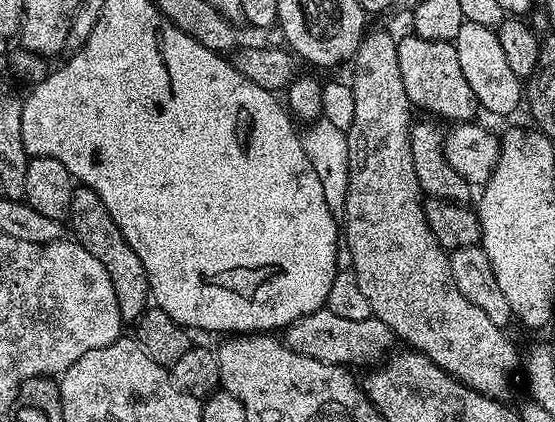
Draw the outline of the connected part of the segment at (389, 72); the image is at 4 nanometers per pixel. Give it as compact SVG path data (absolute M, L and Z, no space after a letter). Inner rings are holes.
M376 29L365 32L364 37L360 40L360 45L356 49L355 57L351 58L352 78L350 84L354 95L354 121L347 129L348 135L348 154L350 155L350 179L348 180L348 190L346 191L346 203L344 204L344 215L342 218L342 239L346 243L350 243L350 255L352 256L352 274L358 279L358 288L362 290L362 295L366 295L366 300L370 302L372 308L372 316L377 317L382 323L386 323L386 327L390 327L390 331L397 338L404 340L405 346L411 347L416 352L426 355L435 363L442 371L446 371L450 376L461 381L463 385L469 385L474 391L478 391L482 395L492 397L495 401L507 402L508 396L512 393L512 380L518 377L518 370L522 365L522 357L516 353L516 345L507 337L505 330L495 325L493 320L485 315L479 307L474 307L474 303L470 303L470 299L466 299L466 295L462 295L462 291L458 291L458 283L454 283L454 275L450 271L450 263L448 262L449 254L438 243L438 239L434 239L434 231L430 231L430 227L426 223L426 215L424 214L424 202L422 200L422 190L418 183L418 175L414 171L414 159L410 151L410 131L414 124L414 106L411 99L406 95L406 87L402 84L402 70L398 68L398 47L396 46L397 38L391 37L384 29Z

